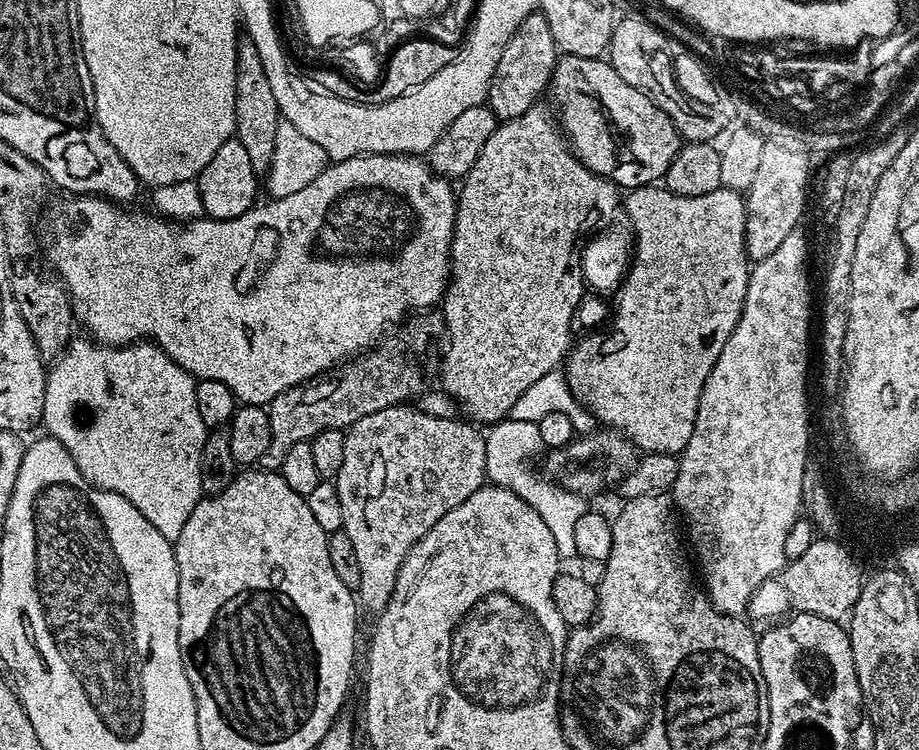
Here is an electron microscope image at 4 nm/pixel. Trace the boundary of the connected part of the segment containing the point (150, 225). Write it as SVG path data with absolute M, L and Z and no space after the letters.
M355 156L329 163L328 168L310 182L310 186L295 194L286 194L286 198L269 199L268 204L257 203L246 210L246 214L238 214L238 218L201 218L188 223L173 222L159 214L147 216L144 212L131 212L128 209L131 207L105 200L103 196L73 195L64 198L68 200L62 201L53 210L45 228L43 225L42 252L48 255L47 263L68 290L73 317L92 331L89 333L96 343L113 346L137 342L159 344L171 360L178 362L182 370L197 380L226 382L240 404L267 406L278 394L315 376L323 376L349 358L361 355L373 347L386 330L399 325L413 310L432 310L443 301L450 279L452 231L456 221L457 193L448 184L451 183L436 175L427 159L420 156Z

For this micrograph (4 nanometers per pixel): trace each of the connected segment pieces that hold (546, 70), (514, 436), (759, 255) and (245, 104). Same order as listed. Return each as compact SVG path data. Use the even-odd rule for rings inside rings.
M531 12L518 26L510 42L506 42L506 50L502 50L498 66L494 66L494 78L490 78L486 103L497 121L513 120L526 114L526 110L537 107L539 100L536 99L545 95L557 59L558 49L554 34L550 34L550 22L546 22L543 12Z
M512 419L499 420L497 424L493 424L487 429L484 438L486 442L486 477L491 483L497 484L499 488L505 488L518 494L518 498L522 498L522 502L534 506L534 510L538 510L542 522L546 522L546 527L554 537L560 557L575 557L574 529L578 518L582 518L582 514L589 512L589 501L576 492L566 491L551 479L545 478L539 471L536 473L532 469L531 460L536 455L539 457L544 448L542 434L538 434L535 419Z
M766 142L762 146L762 159L759 161L759 169L755 172L754 182L746 191L746 203L748 213L746 214L746 250L749 261L755 262L774 254L774 249L784 241L790 233L801 227L800 219L804 216L804 203L810 200L810 188L808 192L808 175L812 168L808 165L808 156L791 148L788 144L772 144Z
M241 39L236 46L236 98L234 100L236 131L234 136L246 149L250 166L254 166L257 177L264 178L272 171L278 126L282 117L276 101L276 89L270 86L270 78L262 66L262 58L256 49L255 39L247 39Z

